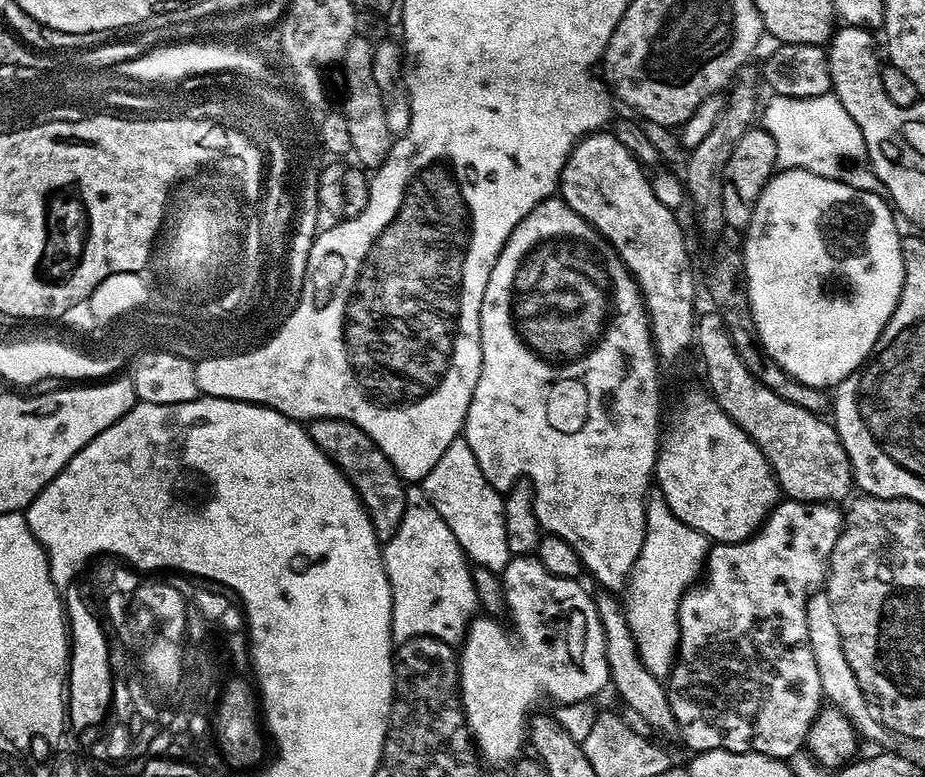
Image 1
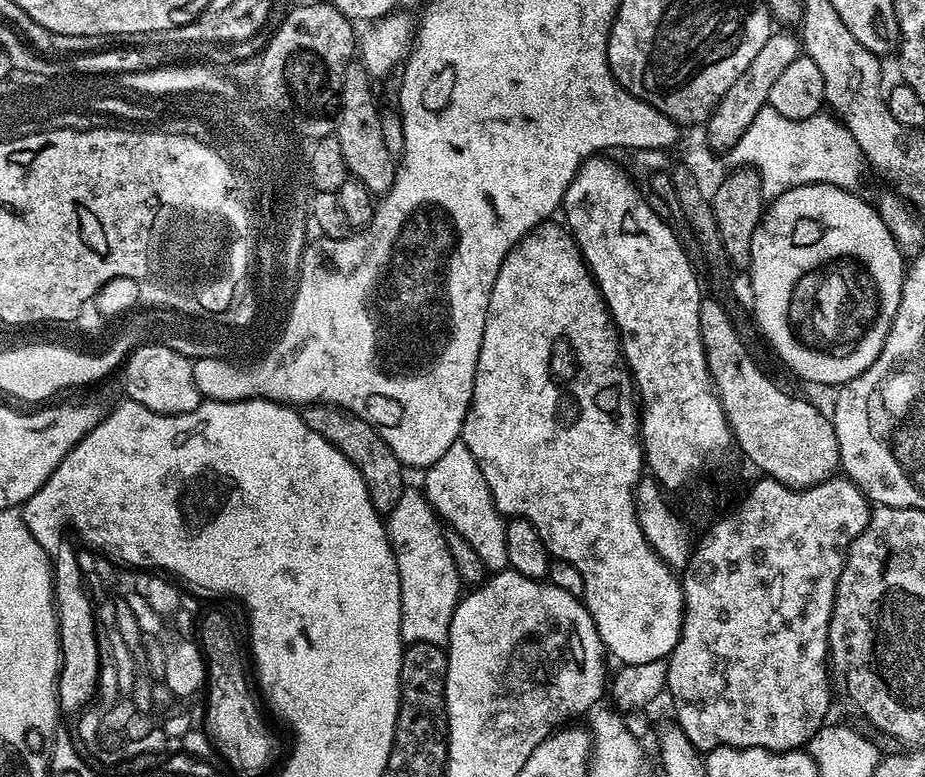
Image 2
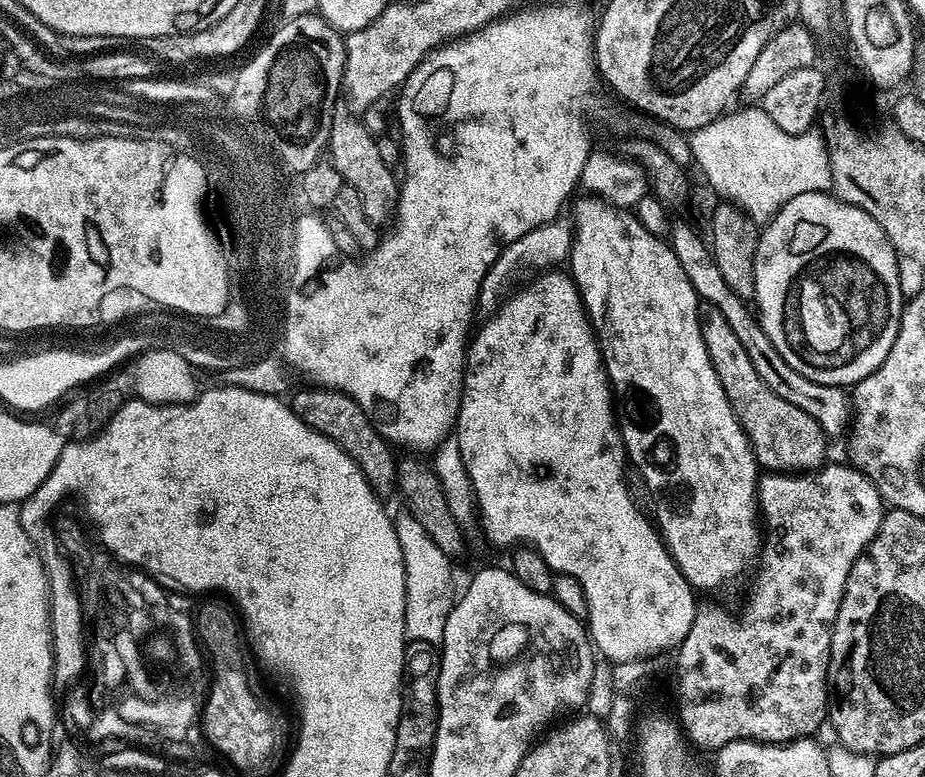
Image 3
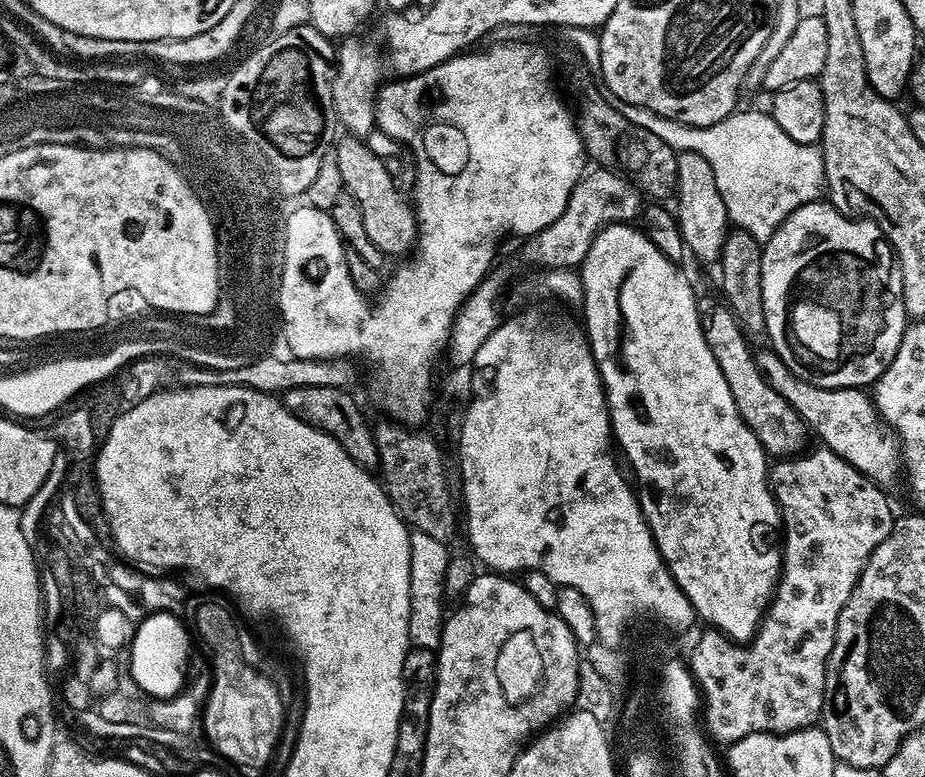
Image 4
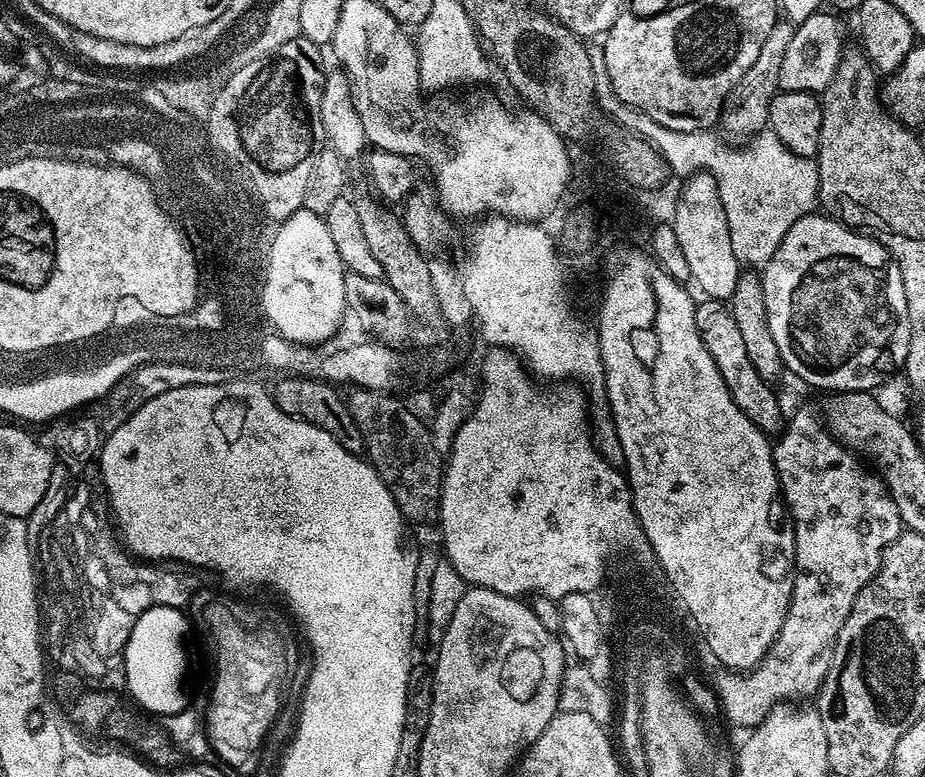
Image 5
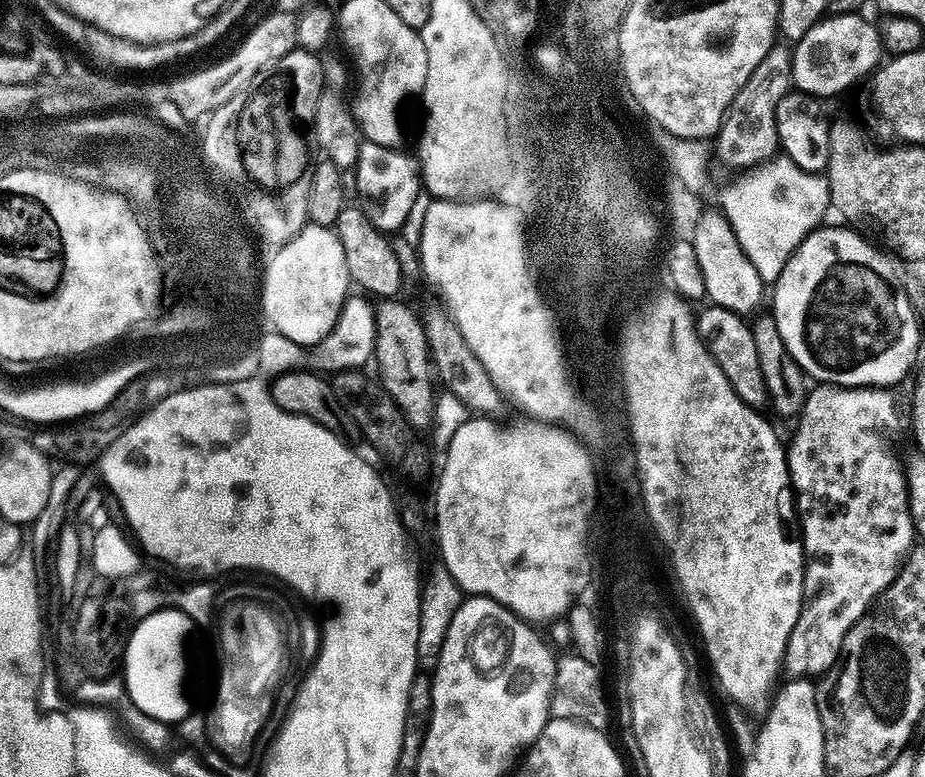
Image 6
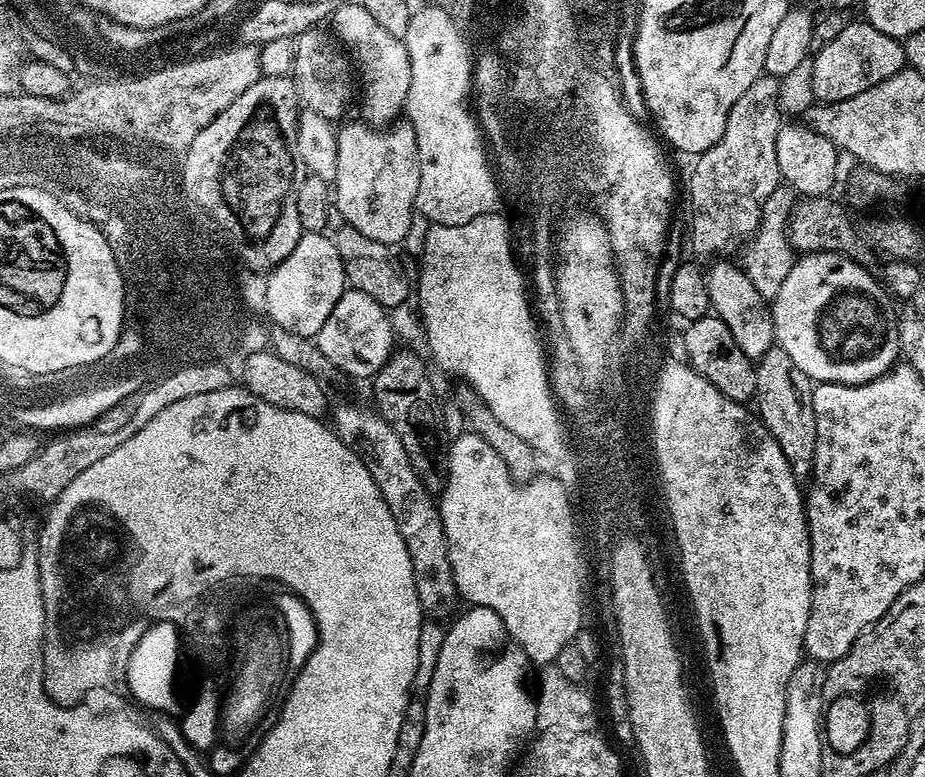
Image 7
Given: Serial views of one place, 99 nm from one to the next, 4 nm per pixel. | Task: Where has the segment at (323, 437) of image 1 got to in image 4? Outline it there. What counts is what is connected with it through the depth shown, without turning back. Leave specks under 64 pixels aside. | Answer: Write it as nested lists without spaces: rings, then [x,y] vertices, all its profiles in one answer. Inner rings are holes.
[[[298,386],[296,389],[286,389],[282,392],[282,406],[294,418],[314,426],[319,432],[324,432],[350,454],[350,458],[358,466],[369,470],[379,469],[378,446],[374,442],[373,425],[364,421],[356,400],[351,391],[334,386]]]

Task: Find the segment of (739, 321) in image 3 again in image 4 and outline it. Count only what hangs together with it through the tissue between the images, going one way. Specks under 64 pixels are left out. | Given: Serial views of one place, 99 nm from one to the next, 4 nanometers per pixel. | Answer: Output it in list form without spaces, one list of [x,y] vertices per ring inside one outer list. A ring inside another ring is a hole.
[[[770,348],[755,353],[755,365],[758,366],[758,372],[765,378],[766,384],[770,386],[775,393],[786,399],[790,406],[794,407],[795,412],[804,420],[805,425],[816,435],[825,447],[842,457],[848,464],[852,464],[864,476],[868,476],[875,481],[881,488],[890,490],[898,480],[898,474],[902,472],[902,449],[900,447],[899,437],[892,428],[884,424],[880,419],[879,412],[876,411],[875,401],[863,390],[858,388],[824,388],[814,386],[813,383],[806,382],[805,379],[799,379],[782,362]]]

